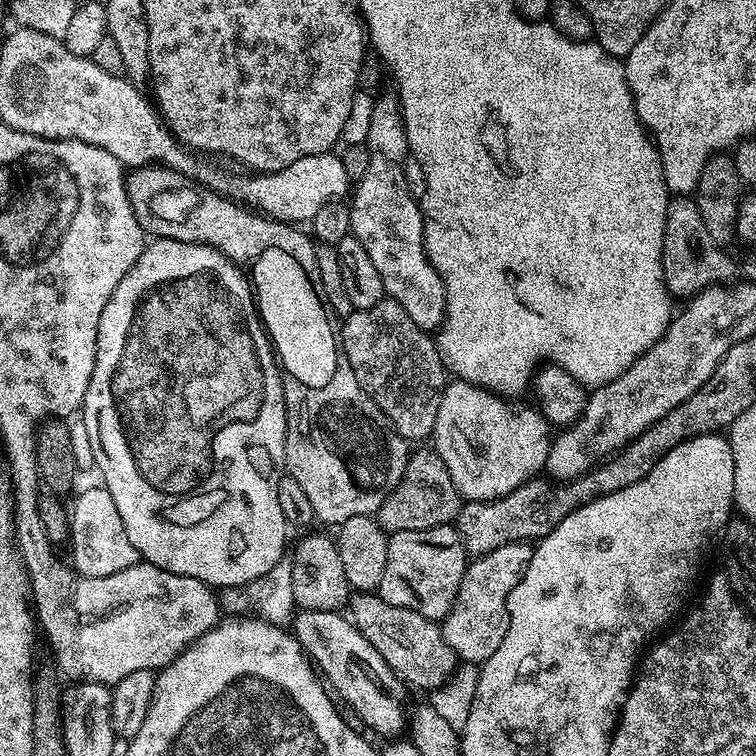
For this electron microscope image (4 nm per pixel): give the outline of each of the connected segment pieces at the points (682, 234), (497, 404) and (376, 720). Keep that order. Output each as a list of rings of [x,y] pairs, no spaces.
[[[686,194],[673,195],[667,204],[666,230],[663,236],[664,281],[669,293],[676,298],[691,298],[703,288],[731,281],[735,277],[732,275],[736,268],[738,272],[738,266],[723,252],[725,251],[707,233],[695,199]]]
[[[453,379],[451,382],[445,383],[442,402],[438,402],[438,418],[434,422],[434,430],[432,431],[430,440],[434,445],[434,451],[442,458],[442,462],[446,462],[446,470],[450,470],[450,478],[465,501],[483,500],[485,502],[491,502],[497,500],[514,490],[518,490],[518,486],[528,483],[529,480],[539,477],[544,472],[544,463],[546,462],[548,451],[553,441],[553,437],[551,435],[548,436],[548,432],[550,433],[548,421],[544,419],[543,415],[535,407],[532,407],[533,409],[511,408],[508,404],[511,403],[507,399],[497,396],[496,393],[488,391],[487,388],[480,387],[479,384],[467,384],[465,380],[458,379]]]
[[[301,611],[295,624],[294,635],[300,647],[308,653],[313,665],[319,669],[330,687],[338,690],[338,694],[342,694],[342,698],[346,698],[346,702],[358,710],[358,718],[362,718],[365,729],[369,733],[372,731],[380,736],[388,736],[384,738],[399,737],[396,735],[403,728],[405,731],[410,720],[409,713],[404,713],[405,685],[392,668],[386,666],[382,654],[378,654],[378,650],[366,642],[351,619],[339,611]]]

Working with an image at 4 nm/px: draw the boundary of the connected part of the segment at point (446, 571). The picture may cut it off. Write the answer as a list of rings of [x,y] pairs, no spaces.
[[[443,524],[430,530],[402,530],[388,537],[386,570],[382,573],[378,594],[390,606],[406,606],[426,618],[443,621],[452,609],[458,586],[468,568],[470,557],[464,551],[460,533],[452,524]]]

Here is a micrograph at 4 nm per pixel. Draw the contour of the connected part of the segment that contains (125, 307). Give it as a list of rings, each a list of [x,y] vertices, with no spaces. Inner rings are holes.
[[[153,239],[145,247],[144,252],[134,262],[134,266],[124,275],[122,282],[110,294],[110,302],[106,302],[106,310],[102,310],[102,318],[98,318],[98,342],[96,343],[96,357],[94,358],[94,374],[90,378],[90,386],[86,390],[86,398],[82,405],[82,423],[86,426],[86,434],[90,434],[90,446],[94,449],[95,471],[100,472],[103,487],[108,489],[110,498],[114,498],[114,506],[118,506],[118,514],[122,517],[122,526],[126,526],[126,535],[130,538],[134,550],[138,550],[141,557],[147,563],[158,566],[162,570],[170,570],[174,574],[182,574],[186,578],[198,578],[203,584],[213,586],[215,589],[229,588],[230,586],[240,586],[249,584],[258,578],[262,578],[266,573],[272,571],[277,564],[285,559],[284,547],[288,544],[288,532],[290,525],[286,518],[282,518],[282,510],[278,506],[278,482],[284,468],[284,443],[286,442],[286,426],[288,425],[288,415],[284,405],[284,380],[282,379],[281,369],[278,367],[278,357],[272,347],[271,340],[268,339],[267,332],[264,331],[264,324],[260,320],[260,313],[256,310],[256,297],[249,277],[242,273],[241,265],[220,252],[219,248],[214,248],[209,244],[187,244],[182,240],[162,240]]]

